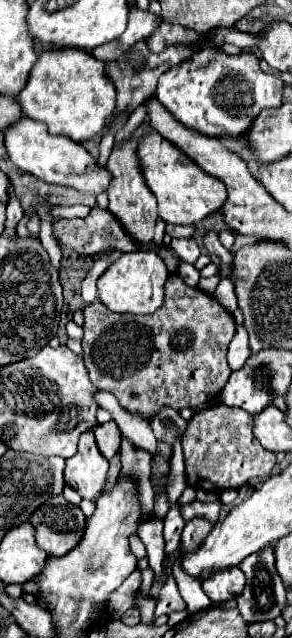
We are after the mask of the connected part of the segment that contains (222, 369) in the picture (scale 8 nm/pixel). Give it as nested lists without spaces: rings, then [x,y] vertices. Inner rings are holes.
[[[169,274],[169,280],[165,284],[165,304],[153,316],[121,316],[105,308],[99,300],[83,310],[85,336],[81,344],[85,368],[89,370],[91,382],[97,388],[111,392],[127,412],[139,414],[147,420],[155,416],[161,406],[171,406],[179,410],[185,406],[193,408],[197,404],[213,400],[225,386],[225,380],[229,380],[231,372],[225,354],[231,338],[235,336],[233,316],[213,296],[201,292],[199,288],[187,286],[177,274]]]

